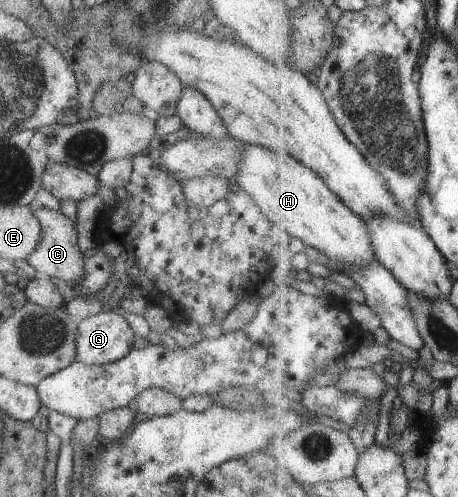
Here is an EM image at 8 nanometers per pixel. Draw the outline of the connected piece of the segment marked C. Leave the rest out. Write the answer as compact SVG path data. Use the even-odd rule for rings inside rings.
M34 204L31 206L32 215L36 217L40 224L40 241L36 249L25 258L37 275L44 275L48 278L62 279L68 286L78 283L84 275L82 269L82 252L77 244L77 227L68 217L64 217L56 209L48 209L45 206Z

